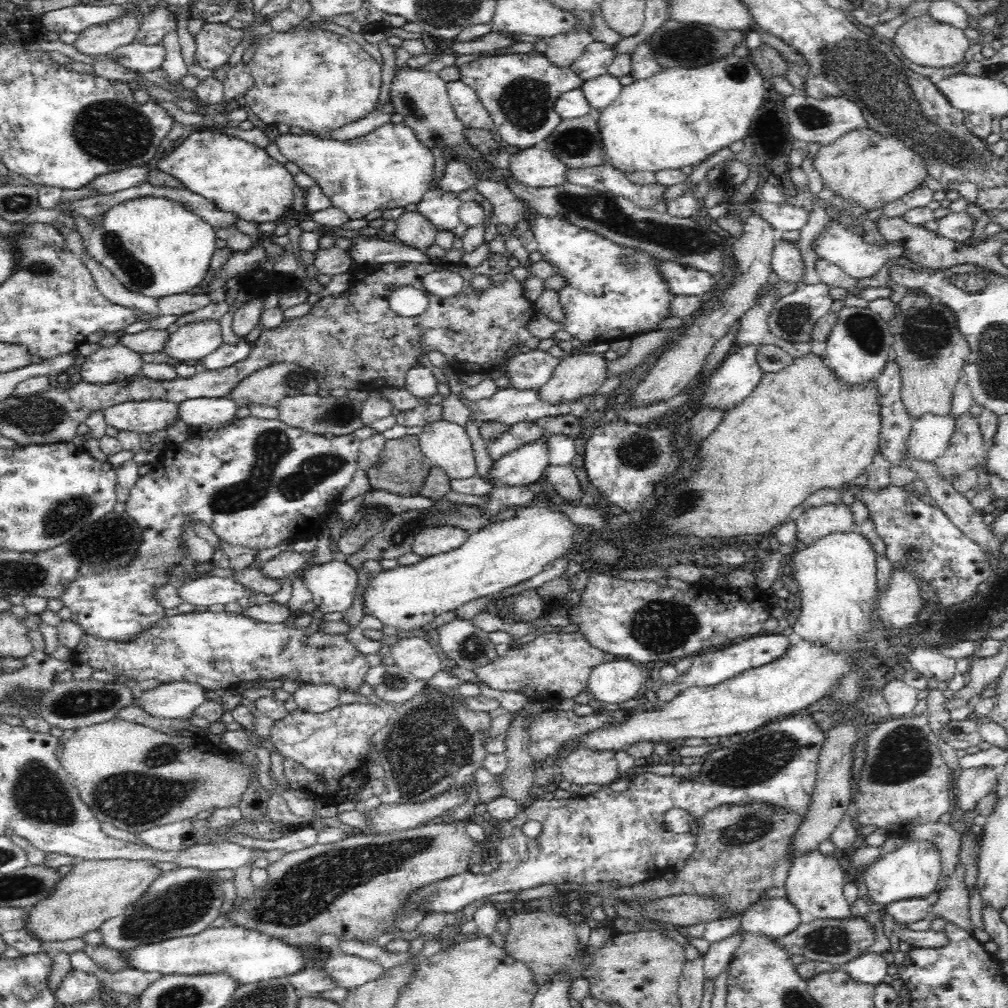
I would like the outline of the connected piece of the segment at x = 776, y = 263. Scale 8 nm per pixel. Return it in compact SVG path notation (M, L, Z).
M778 238L773 246L771 270L774 277L782 277L787 282L798 282L805 272L798 241Z

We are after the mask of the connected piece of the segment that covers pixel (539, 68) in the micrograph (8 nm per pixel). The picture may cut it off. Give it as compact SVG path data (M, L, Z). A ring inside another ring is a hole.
M533 49L528 53L479 56L476 60L462 64L461 82L474 88L498 129L500 141L505 145L527 150L544 145L556 133L563 122L562 116L555 108L557 101L570 89L582 87L585 81L571 66L559 66L550 61L545 52Z

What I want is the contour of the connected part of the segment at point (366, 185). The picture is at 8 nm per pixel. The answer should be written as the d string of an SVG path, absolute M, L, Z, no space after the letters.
M386 122L376 130L352 139L331 138L327 135L313 133L284 134L276 142L281 153L309 174L318 182L318 186L333 200L333 206L342 210L351 220L364 219L375 210L386 211L420 203L422 197L431 189L434 158L431 148L420 140L416 130L405 122Z

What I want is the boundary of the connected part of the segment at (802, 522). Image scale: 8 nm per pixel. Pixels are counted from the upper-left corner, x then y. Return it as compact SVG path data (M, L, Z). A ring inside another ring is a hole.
M840 499L837 503L820 503L809 506L795 520L797 522L796 544L801 547L833 530L847 531L856 528L852 505Z

